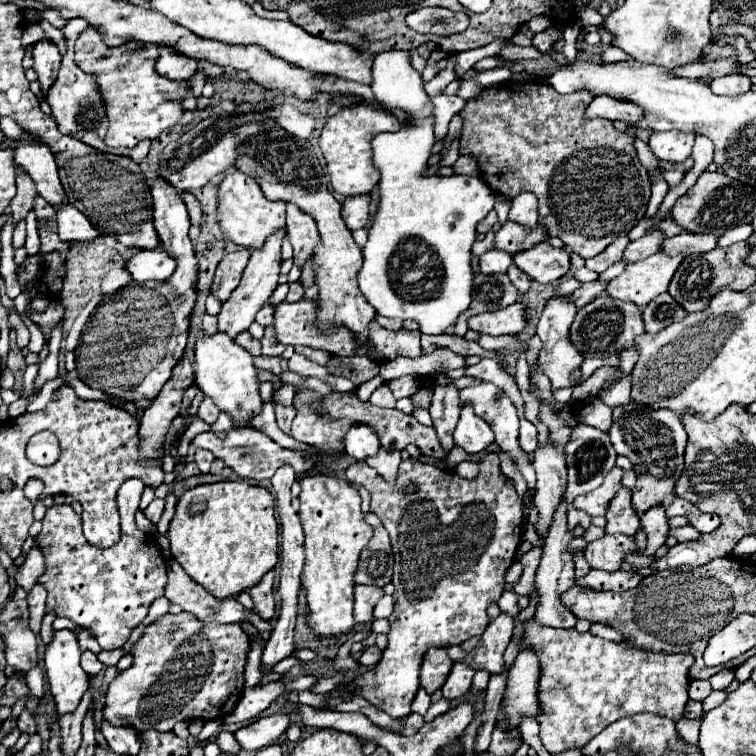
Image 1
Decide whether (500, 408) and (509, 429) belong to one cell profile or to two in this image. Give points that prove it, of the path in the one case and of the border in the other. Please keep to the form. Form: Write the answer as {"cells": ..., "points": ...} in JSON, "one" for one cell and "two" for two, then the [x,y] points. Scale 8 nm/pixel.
{"cells":"one","points":[[510,418]]}

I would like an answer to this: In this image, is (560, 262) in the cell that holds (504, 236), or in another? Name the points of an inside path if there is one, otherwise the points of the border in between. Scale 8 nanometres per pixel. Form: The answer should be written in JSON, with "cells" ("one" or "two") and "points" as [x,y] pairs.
{"cells":"two","points":[[513,256],[516,255],[516,253],[521,253],[522,251],[532,249],[532,247],[538,245],[538,243],[543,243],[544,241],[547,241]]}

